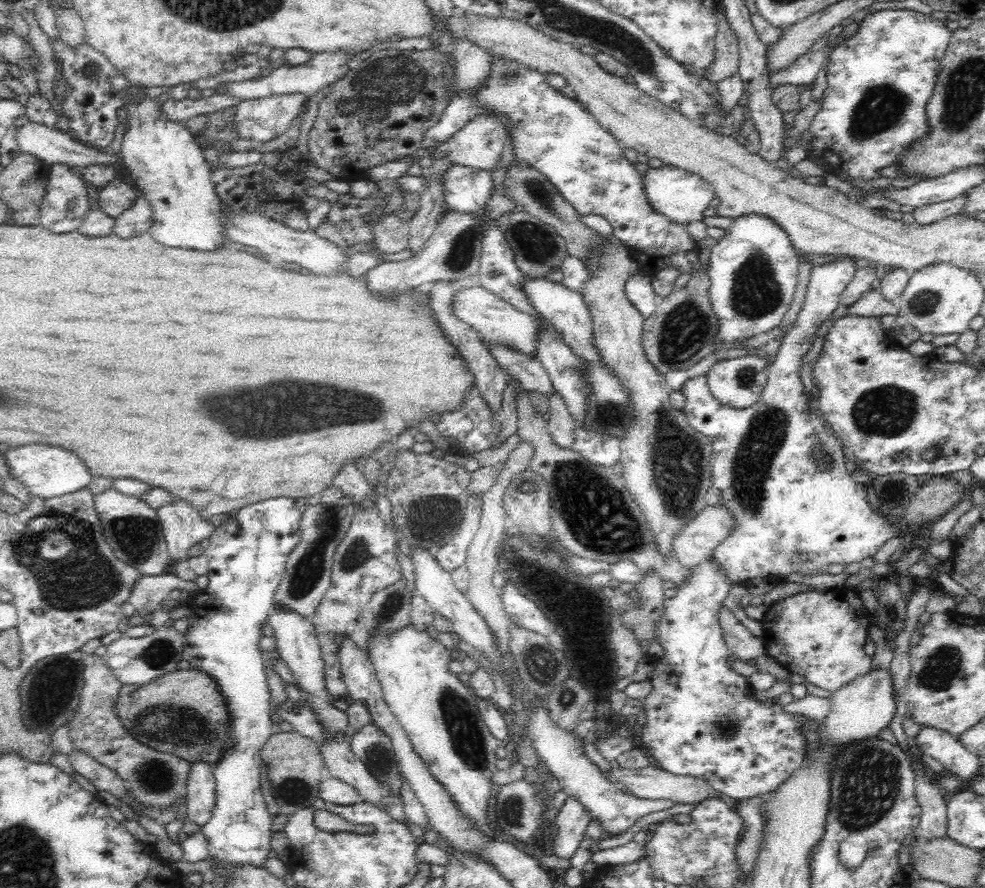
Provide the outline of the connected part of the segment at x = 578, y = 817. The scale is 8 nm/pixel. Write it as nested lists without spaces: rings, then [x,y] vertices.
[[[568,795],[562,806],[553,811],[552,821],[556,835],[549,853],[555,854],[558,858],[569,859],[576,852],[584,836],[586,826],[591,821],[590,815],[581,802]]]

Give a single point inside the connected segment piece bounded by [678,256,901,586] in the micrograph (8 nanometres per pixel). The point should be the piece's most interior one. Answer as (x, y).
(780, 468)

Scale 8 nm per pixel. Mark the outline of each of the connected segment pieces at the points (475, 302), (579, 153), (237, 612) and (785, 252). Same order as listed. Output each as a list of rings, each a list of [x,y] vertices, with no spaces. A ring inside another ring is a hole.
[[[481,285],[458,290],[451,301],[454,316],[479,332],[483,340],[494,344],[505,344],[522,354],[536,354],[536,336],[540,330],[540,323],[536,317],[516,310],[510,303]]]
[[[490,54],[487,80],[476,91],[460,89],[450,98],[441,119],[426,132],[423,143],[417,150],[418,157],[425,158],[428,156],[428,148],[438,146],[440,142],[466,126],[470,120],[488,111],[502,117],[506,125],[504,131],[511,140],[514,158],[542,173],[550,184],[558,189],[558,193],[564,197],[564,200],[574,207],[574,213],[580,216],[598,214],[608,220],[612,227],[612,237],[618,239],[633,253],[641,272],[652,277],[668,268],[673,268],[677,270],[677,276],[688,273],[692,278],[701,268],[702,263],[696,253],[698,250],[696,250],[695,240],[690,237],[687,226],[666,218],[650,206],[649,198],[644,191],[643,169],[626,159],[617,138],[602,128],[593,115],[577,100],[570,99],[562,92],[550,87],[545,80],[545,75],[512,58]]]
[[[331,485],[314,498],[270,498],[233,512],[214,529],[209,537],[209,547],[204,551],[208,558],[206,576],[209,583],[207,587],[202,590],[197,588],[192,595],[192,600],[187,601],[190,613],[186,616],[187,630],[182,633],[182,660],[189,662],[192,669],[196,669],[216,681],[216,687],[222,695],[222,703],[226,705],[229,715],[227,738],[229,738],[230,744],[224,748],[224,754],[213,765],[214,808],[212,808],[210,818],[201,831],[209,842],[209,858],[231,864],[231,866],[242,866],[242,864],[263,866],[264,859],[267,858],[271,850],[270,840],[274,817],[268,812],[264,795],[262,795],[260,765],[261,750],[277,729],[273,724],[270,709],[271,696],[263,665],[263,652],[258,646],[260,637],[263,636],[261,628],[267,622],[269,612],[273,609],[273,598],[284,575],[288,554],[292,552],[296,542],[300,540],[298,522],[302,518],[302,512],[311,504],[330,504],[343,496],[338,488]]]
[[[742,214],[724,230],[724,236],[711,248],[707,268],[711,282],[710,300],[719,322],[715,342],[742,342],[744,338],[762,334],[782,322],[794,298],[801,261],[789,235],[765,214]]]

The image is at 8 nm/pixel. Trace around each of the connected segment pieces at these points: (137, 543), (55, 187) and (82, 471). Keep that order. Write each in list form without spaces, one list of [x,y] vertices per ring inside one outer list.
[[[106,490],[94,496],[94,511],[102,526],[102,537],[114,556],[143,576],[162,576],[168,571],[169,556],[157,512],[139,498],[125,496],[118,490]]]
[[[61,162],[50,164],[48,172],[40,225],[56,234],[77,231],[90,209],[84,180]]]
[[[26,444],[26,446],[14,447],[1,454],[3,454],[10,477],[18,479],[18,482],[21,482],[30,492],[32,499],[60,498],[83,490],[91,482],[91,476],[82,460],[76,458],[72,452],[56,448],[56,446]]]

